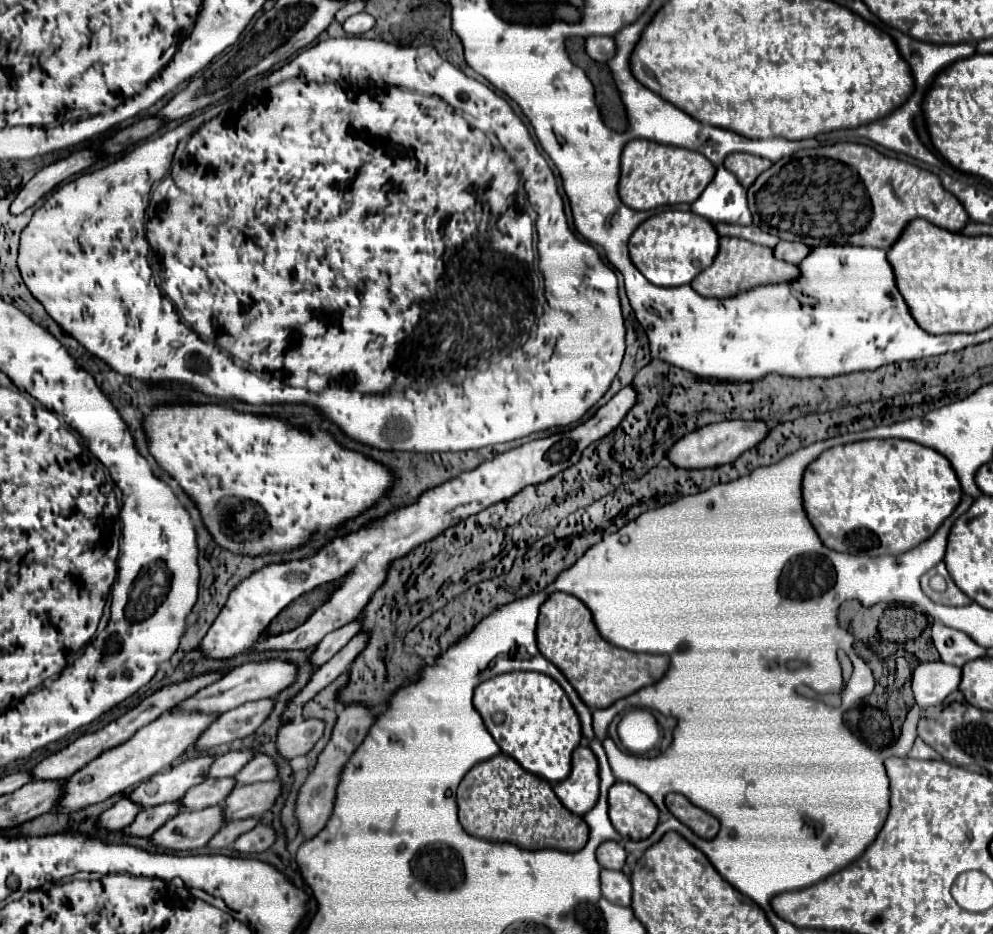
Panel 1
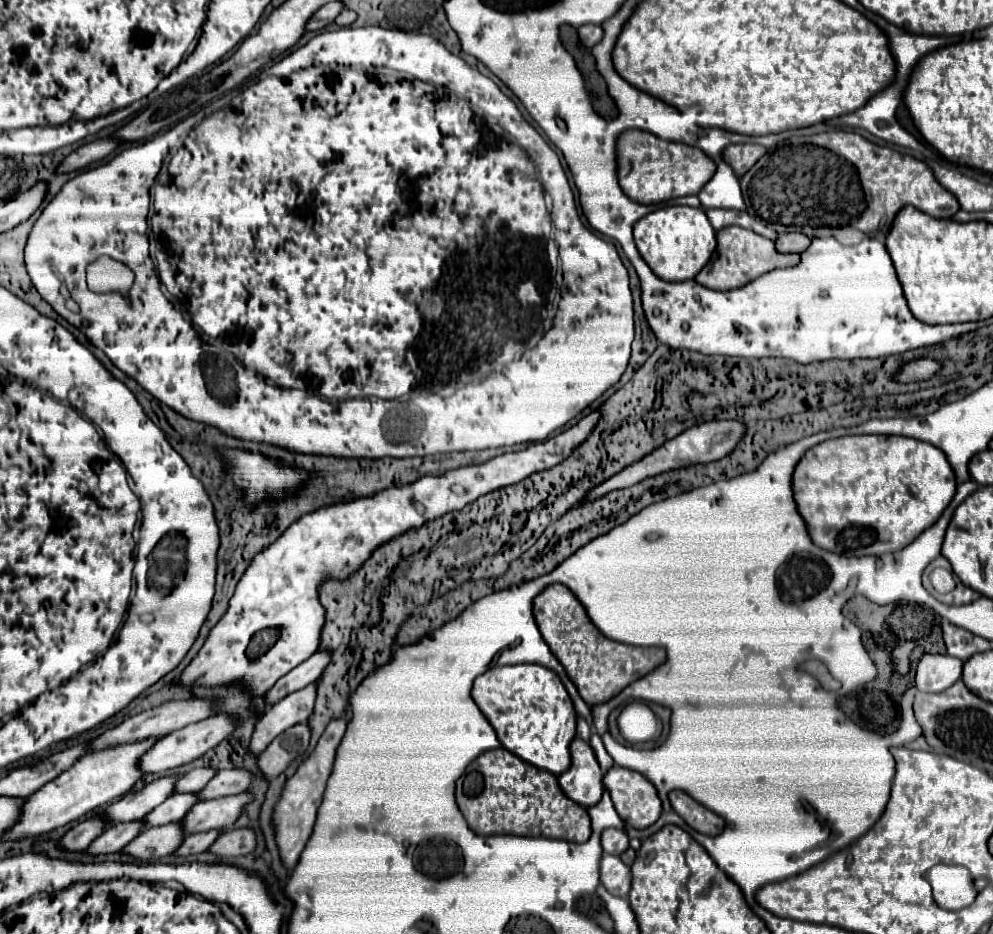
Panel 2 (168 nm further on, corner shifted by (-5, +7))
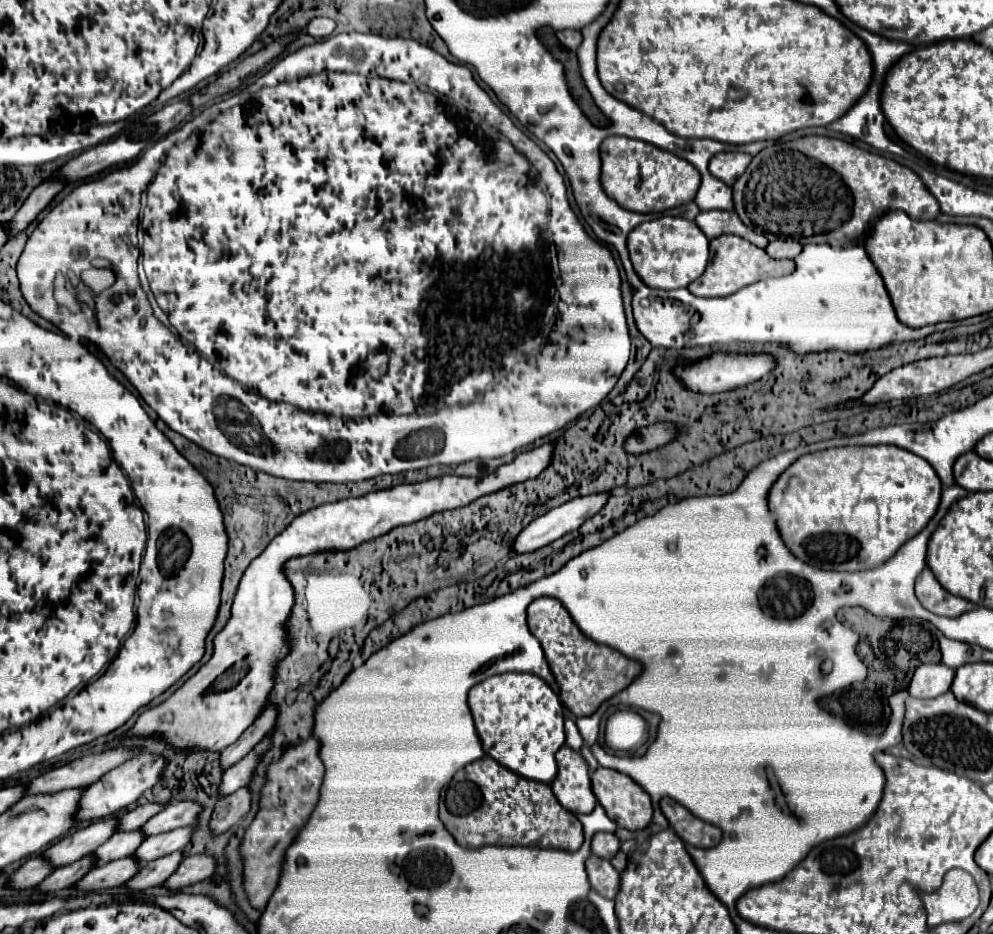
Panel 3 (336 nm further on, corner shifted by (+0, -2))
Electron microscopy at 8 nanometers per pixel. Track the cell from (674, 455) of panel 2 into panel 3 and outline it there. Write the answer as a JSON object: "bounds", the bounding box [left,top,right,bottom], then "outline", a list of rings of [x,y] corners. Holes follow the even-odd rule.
{"bounds":[513,491,611,553],"outline":[[[607,491],[607,495],[585,495],[579,499],[571,499],[561,507],[555,507],[549,513],[537,517],[515,539],[515,545],[513,545],[515,553],[535,551],[547,543],[553,543],[565,533],[575,531],[591,515],[595,515],[595,511],[599,511],[609,497],[611,497],[611,491]]]}

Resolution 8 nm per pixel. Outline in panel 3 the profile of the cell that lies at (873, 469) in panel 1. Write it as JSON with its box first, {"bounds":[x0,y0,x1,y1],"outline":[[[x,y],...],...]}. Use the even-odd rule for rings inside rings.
{"bounds":[769,445,941,571],"outline":[[[863,445],[863,447],[833,447],[833,449],[825,449],[825,451],[817,451],[817,453],[809,453],[799,457],[791,467],[787,467],[787,471],[783,471],[783,475],[775,481],[775,485],[771,487],[769,493],[769,503],[771,509],[775,511],[775,519],[777,519],[777,527],[781,531],[781,537],[785,541],[785,545],[791,549],[793,555],[797,555],[801,561],[821,567],[821,569],[833,569],[833,571],[863,571],[863,569],[873,569],[879,567],[881,563],[885,563],[887,559],[891,559],[899,547],[903,543],[907,543],[909,539],[913,539],[919,531],[923,531],[923,527],[931,521],[931,517],[935,515],[939,503],[941,503],[941,479],[935,475],[935,469],[923,459],[917,457],[915,453],[907,451],[907,449],[899,449],[895,445]]]}

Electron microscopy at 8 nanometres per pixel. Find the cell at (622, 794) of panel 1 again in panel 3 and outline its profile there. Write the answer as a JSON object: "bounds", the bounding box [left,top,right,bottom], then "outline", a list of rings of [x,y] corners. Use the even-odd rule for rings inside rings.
{"bounds":[591,767,651,831],"outline":[[[599,767],[591,775],[591,785],[607,817],[611,817],[619,827],[635,831],[645,829],[651,823],[651,797],[627,775]]]}

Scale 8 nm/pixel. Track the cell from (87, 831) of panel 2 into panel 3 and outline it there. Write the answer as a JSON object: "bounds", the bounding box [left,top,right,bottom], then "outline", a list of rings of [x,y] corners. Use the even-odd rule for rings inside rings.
{"bounds":[9,855,55,889],"outline":[[[43,855],[31,857],[25,865],[21,865],[21,867],[13,873],[9,885],[11,885],[11,887],[17,887],[17,889],[35,887],[35,885],[41,883],[47,875],[51,875],[53,869],[55,869],[55,865],[53,865],[49,859],[45,859]]]}

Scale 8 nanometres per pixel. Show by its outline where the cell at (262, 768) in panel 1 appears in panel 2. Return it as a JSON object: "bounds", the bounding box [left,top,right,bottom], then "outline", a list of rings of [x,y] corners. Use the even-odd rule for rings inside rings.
{"bounds":[196,770,254,802],"outline":[[[220,770],[202,790],[196,792],[196,798],[198,802],[204,802],[204,800],[240,794],[246,788],[250,788],[252,780],[254,774],[250,774],[248,770]]]}

